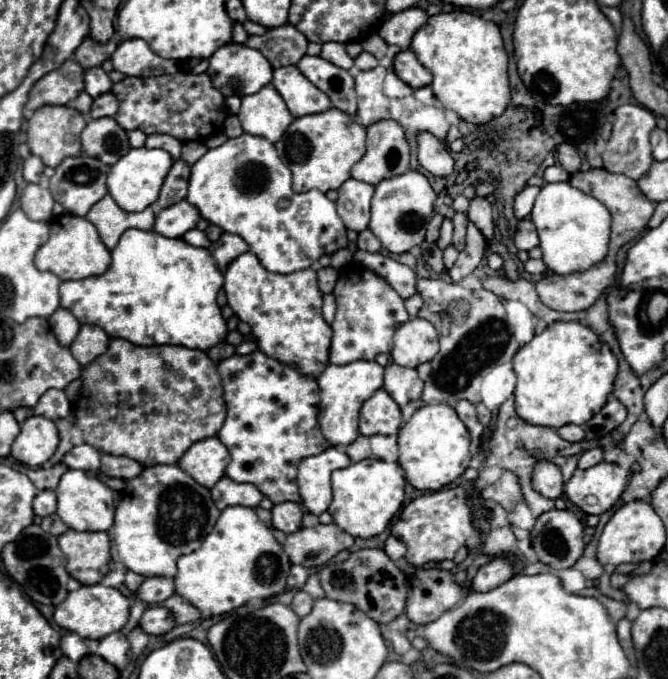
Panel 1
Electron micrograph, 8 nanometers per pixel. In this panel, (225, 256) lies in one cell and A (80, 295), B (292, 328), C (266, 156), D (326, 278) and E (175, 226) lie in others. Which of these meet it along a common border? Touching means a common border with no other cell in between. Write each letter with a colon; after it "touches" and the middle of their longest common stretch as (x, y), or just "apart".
A: touches (215, 260)
B: touches (233, 259)
C: touches (240, 236)
D: apart
E: apart

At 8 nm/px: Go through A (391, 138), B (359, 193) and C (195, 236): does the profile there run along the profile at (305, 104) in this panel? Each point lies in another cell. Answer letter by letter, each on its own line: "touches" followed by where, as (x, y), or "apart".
A: apart
B: apart
C: apart

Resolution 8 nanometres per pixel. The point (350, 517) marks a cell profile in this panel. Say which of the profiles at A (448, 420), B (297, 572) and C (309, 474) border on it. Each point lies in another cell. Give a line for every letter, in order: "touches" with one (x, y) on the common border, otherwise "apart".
A: touches (403, 470)
B: apart
C: touches (331, 486)

